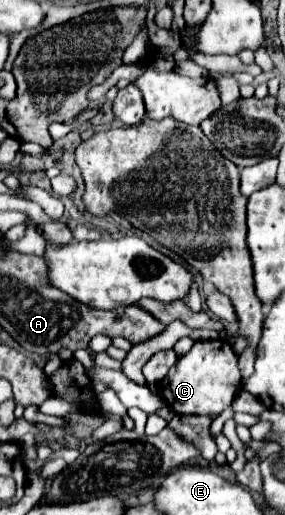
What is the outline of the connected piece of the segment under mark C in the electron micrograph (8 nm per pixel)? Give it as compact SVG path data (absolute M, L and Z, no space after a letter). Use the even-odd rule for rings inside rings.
M214 339L196 341L188 353L180 355L160 383L160 393L164 403L178 415L218 415L234 401L238 387L238 355L226 339Z

